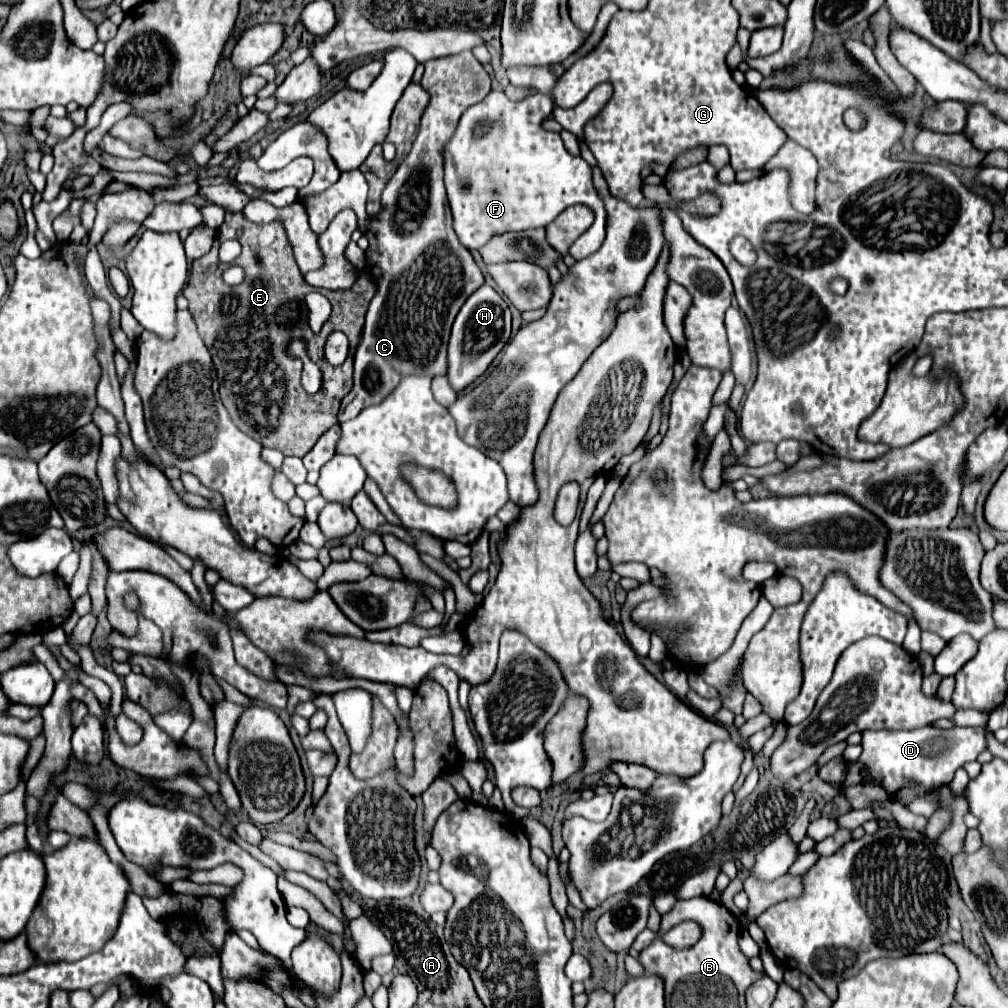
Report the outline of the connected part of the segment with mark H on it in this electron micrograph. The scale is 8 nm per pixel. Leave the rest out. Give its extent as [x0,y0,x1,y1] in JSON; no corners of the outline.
[446,284,510,392]

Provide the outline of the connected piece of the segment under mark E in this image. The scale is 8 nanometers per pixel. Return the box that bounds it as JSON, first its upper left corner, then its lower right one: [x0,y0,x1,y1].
[182,214,376,458]

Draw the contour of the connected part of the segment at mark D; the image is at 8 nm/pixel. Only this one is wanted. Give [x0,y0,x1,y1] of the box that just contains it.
[842,726,986,808]

